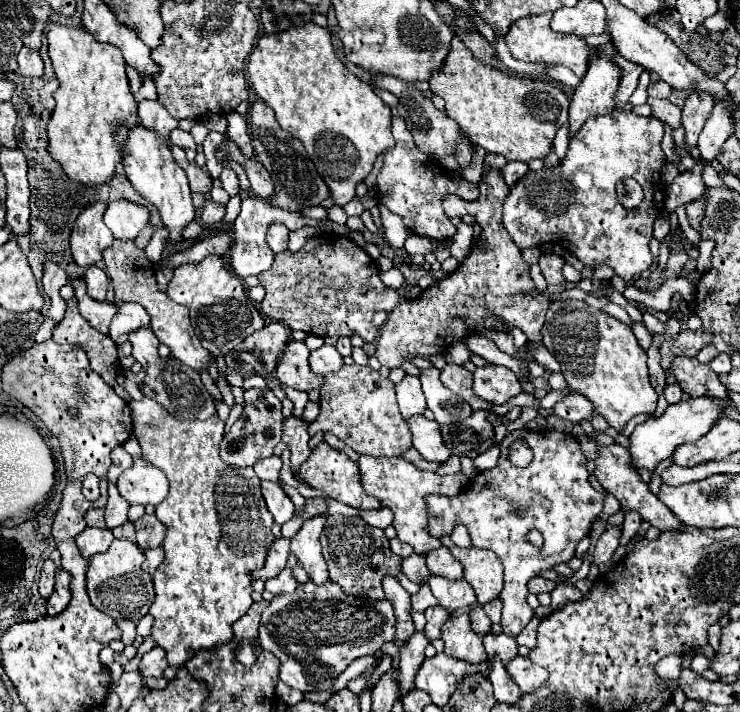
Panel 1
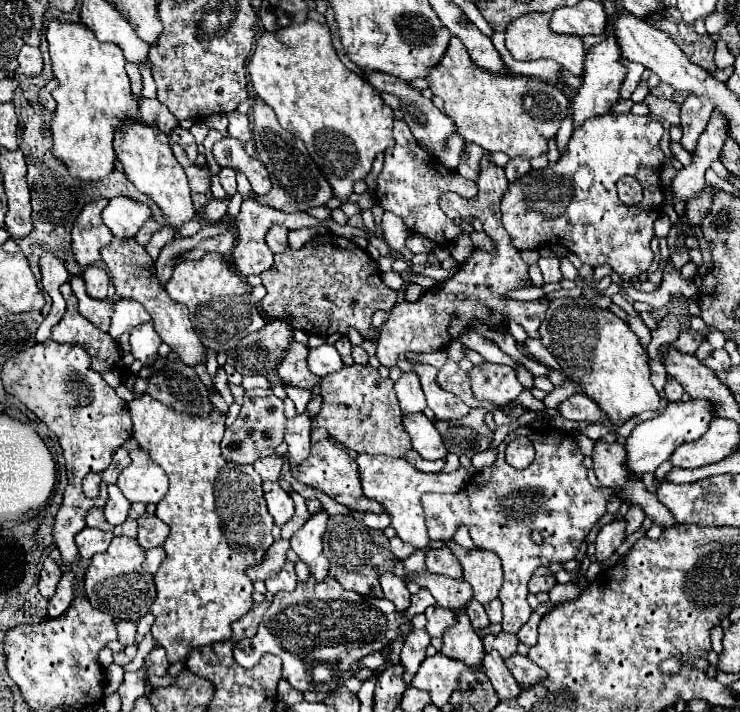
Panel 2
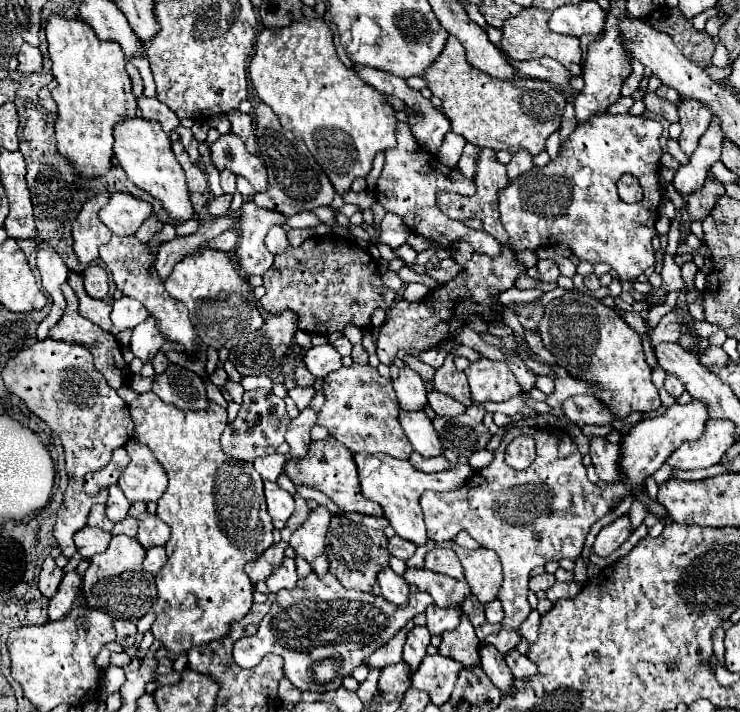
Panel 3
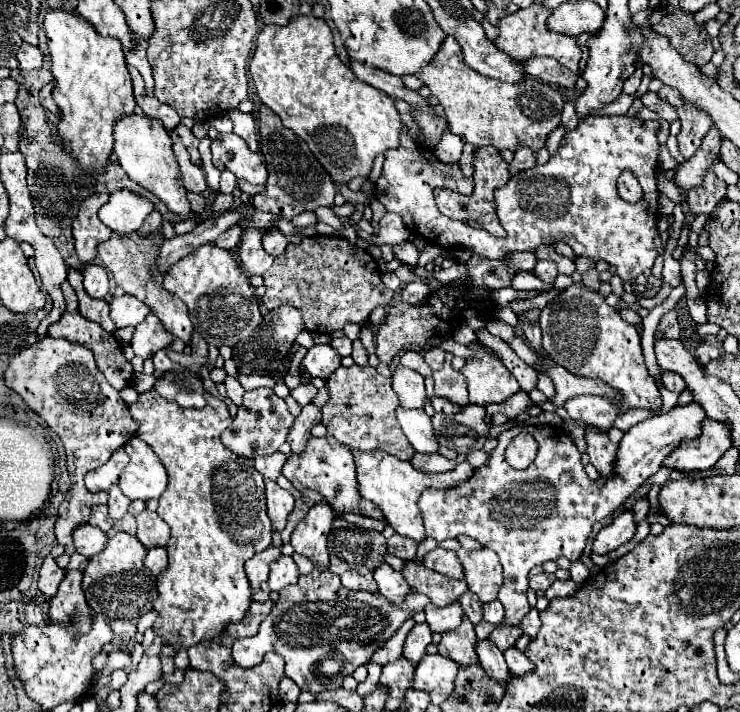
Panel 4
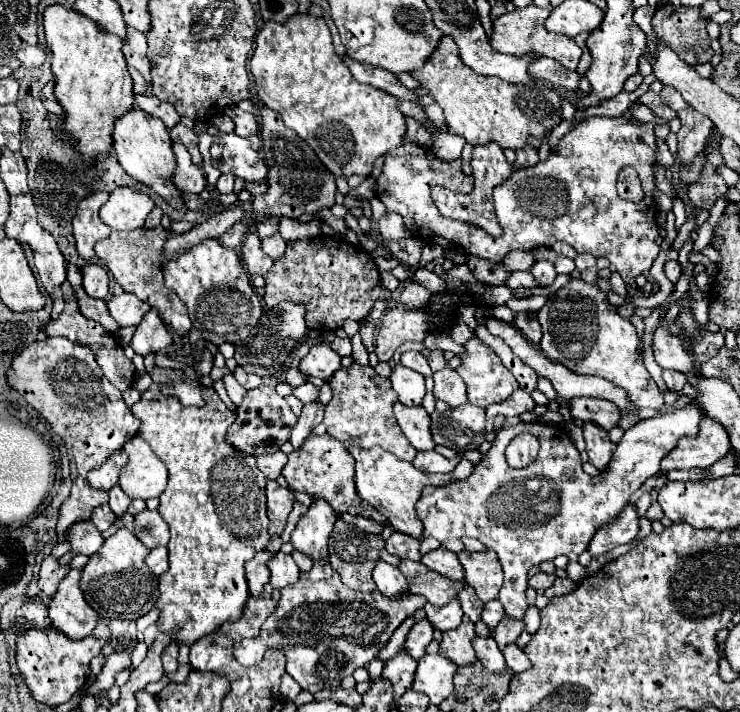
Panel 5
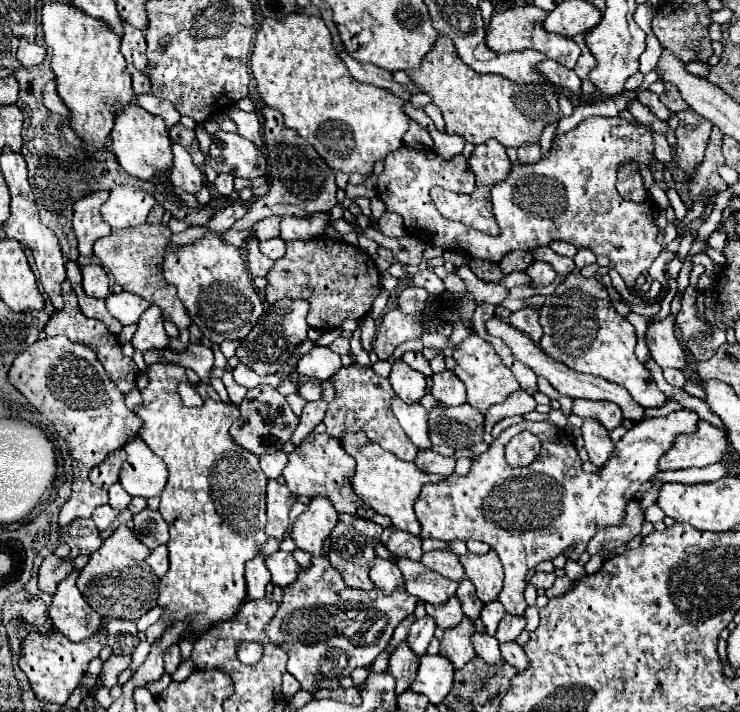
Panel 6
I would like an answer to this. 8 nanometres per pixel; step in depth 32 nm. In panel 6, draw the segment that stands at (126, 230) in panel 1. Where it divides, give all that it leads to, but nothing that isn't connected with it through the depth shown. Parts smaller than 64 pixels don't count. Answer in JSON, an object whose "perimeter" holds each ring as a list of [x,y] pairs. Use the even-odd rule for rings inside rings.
{"perimeter":[[[116,186],[102,206],[102,218],[116,230],[136,228],[146,222],[154,204],[152,194],[136,186]]]}

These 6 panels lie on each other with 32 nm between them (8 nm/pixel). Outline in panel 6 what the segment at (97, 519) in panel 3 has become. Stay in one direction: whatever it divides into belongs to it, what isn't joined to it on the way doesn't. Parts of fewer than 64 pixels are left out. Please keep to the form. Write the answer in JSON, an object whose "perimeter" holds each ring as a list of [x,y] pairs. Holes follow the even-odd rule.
{"perimeter":[[[104,504],[104,506],[100,506],[100,508],[94,510],[92,520],[94,520],[94,524],[98,526],[98,530],[106,530],[106,528],[114,522],[116,516],[118,516],[118,512],[114,512],[114,510],[110,508],[110,504]]]}

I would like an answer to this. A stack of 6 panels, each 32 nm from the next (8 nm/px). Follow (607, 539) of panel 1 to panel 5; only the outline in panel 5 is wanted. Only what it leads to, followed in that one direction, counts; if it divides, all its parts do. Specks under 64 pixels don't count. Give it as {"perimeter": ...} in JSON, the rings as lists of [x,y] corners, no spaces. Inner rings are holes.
{"perimeter":[[[628,504],[620,518],[608,526],[602,526],[592,542],[590,542],[590,554],[592,556],[600,556],[600,554],[606,554],[608,550],[620,546],[620,544],[628,544],[636,538],[638,534],[638,516],[636,516],[636,508],[632,504]]]}

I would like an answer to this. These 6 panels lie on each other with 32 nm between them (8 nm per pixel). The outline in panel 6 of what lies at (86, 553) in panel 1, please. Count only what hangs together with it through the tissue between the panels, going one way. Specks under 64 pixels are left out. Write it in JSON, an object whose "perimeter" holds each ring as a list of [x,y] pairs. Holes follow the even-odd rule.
{"perimeter":[[[74,520],[70,526],[60,530],[60,540],[64,540],[72,550],[70,558],[78,554],[92,554],[102,546],[100,532],[92,520]]]}

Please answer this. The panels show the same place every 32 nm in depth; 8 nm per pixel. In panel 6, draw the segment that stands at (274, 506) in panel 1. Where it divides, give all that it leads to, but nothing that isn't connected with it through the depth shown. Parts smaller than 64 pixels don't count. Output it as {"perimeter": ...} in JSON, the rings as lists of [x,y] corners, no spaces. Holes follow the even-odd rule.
{"perimeter":[[[276,480],[268,482],[268,526],[266,534],[272,538],[284,538],[284,532],[288,528],[288,514],[292,504],[296,502],[296,496]]]}

